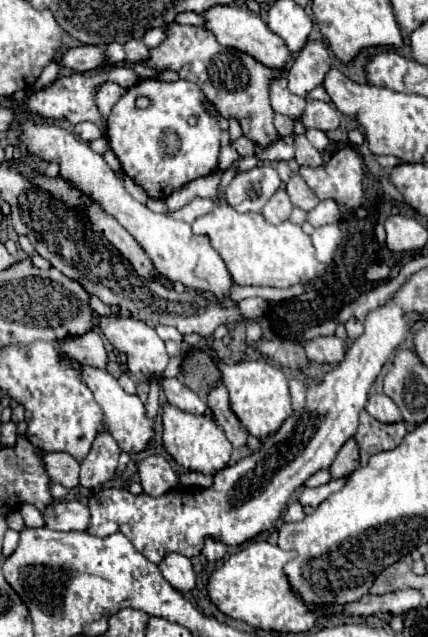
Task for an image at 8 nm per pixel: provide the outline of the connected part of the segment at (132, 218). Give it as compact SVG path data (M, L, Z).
M42 120L38 122L24 122L22 126L22 140L28 146L28 150L48 162L60 162L60 174L88 194L92 200L96 200L110 216L114 216L130 234L132 238L144 248L148 258L152 260L154 268L172 282L182 282L186 288L200 290L204 294L214 296L218 302L224 302L230 298L230 288L234 286L234 280L220 258L220 254L212 248L208 236L198 236L192 232L190 224L174 220L166 214L156 214L144 204L136 202L126 190L124 190L124 174L116 174L100 154L92 152L90 146L82 140L78 140L70 130L46 124Z

